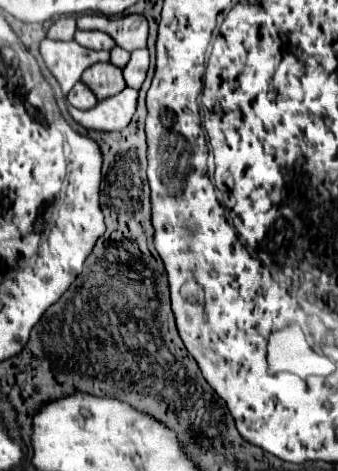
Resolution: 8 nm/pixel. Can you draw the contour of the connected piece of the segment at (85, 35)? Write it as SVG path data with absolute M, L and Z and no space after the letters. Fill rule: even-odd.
M78 30L74 34L74 40L78 40L78 44L82 44L84 48L92 50L112 50L116 46L116 42L110 40L106 32L100 30Z

